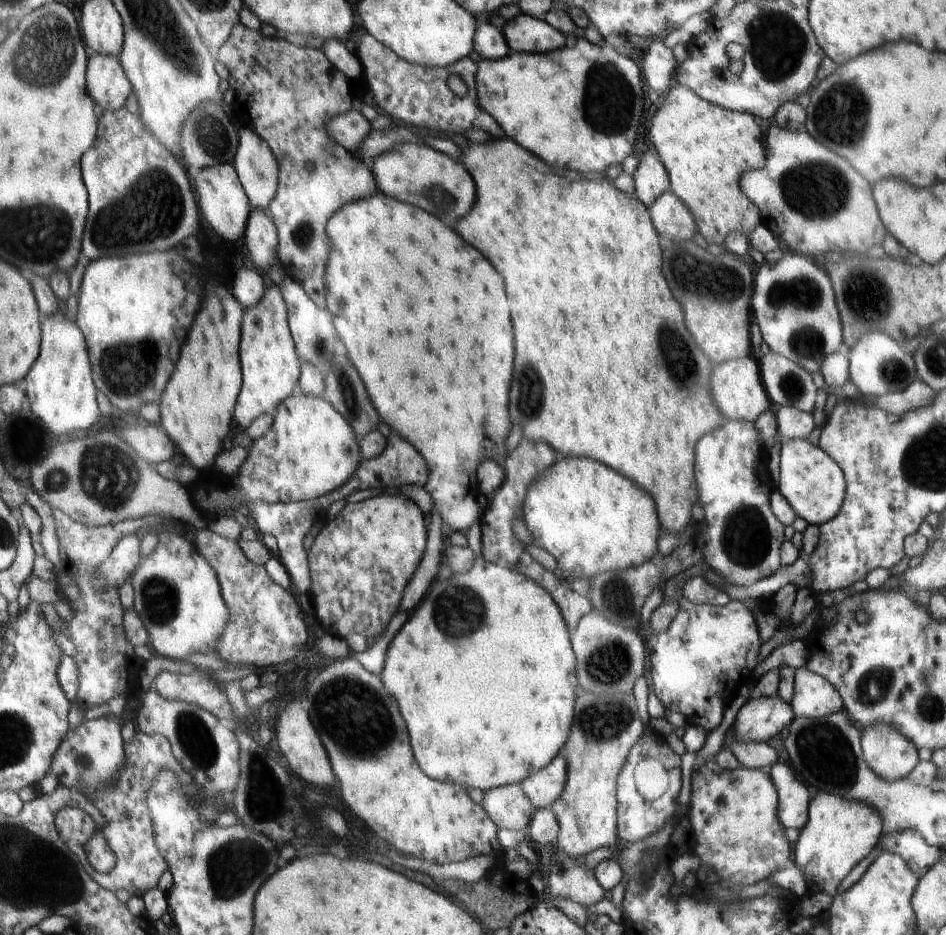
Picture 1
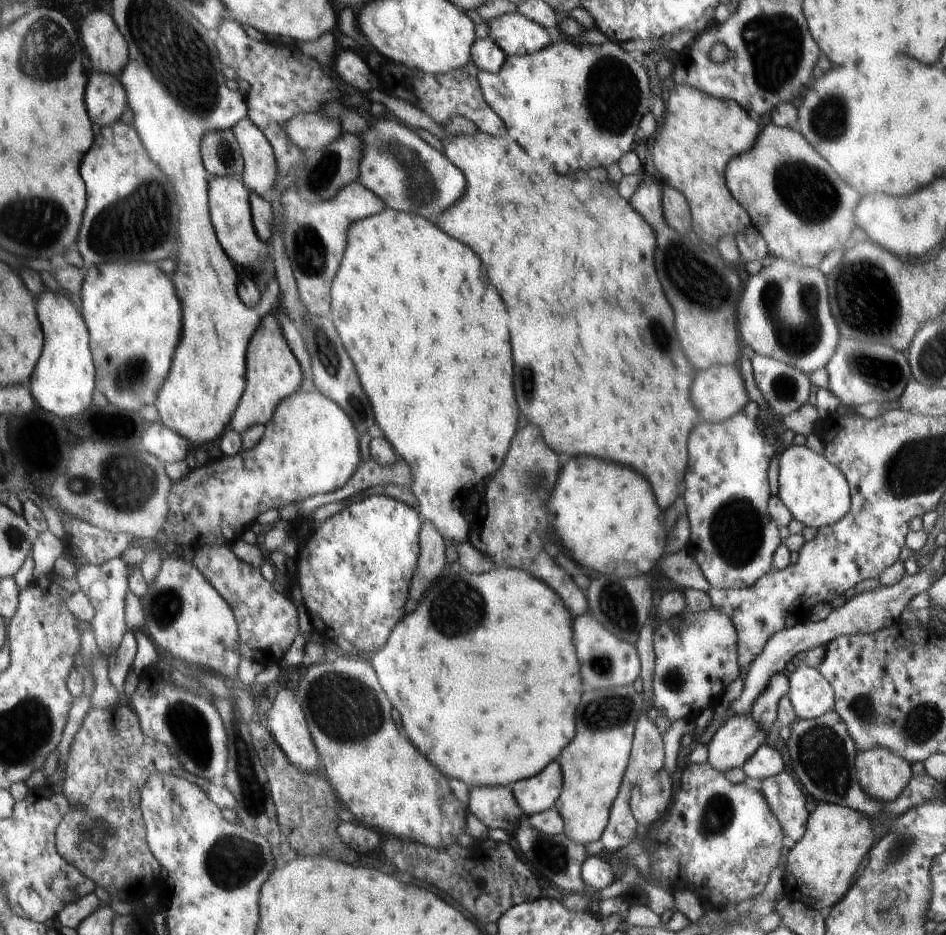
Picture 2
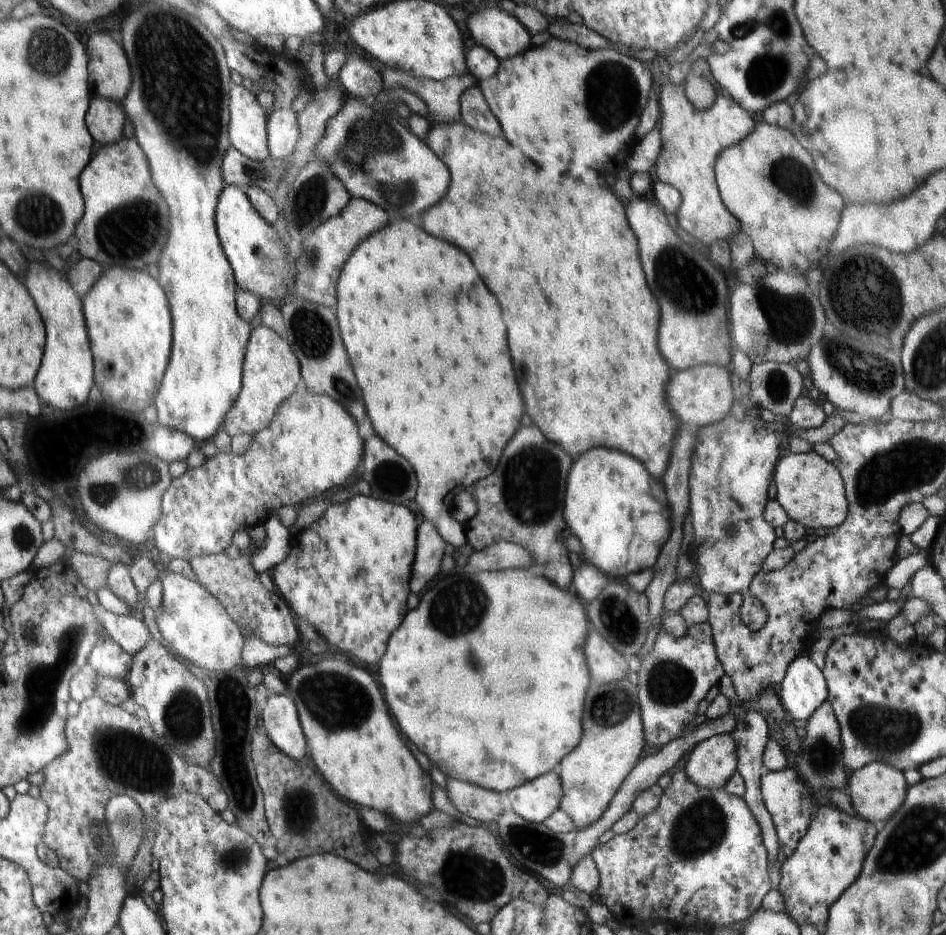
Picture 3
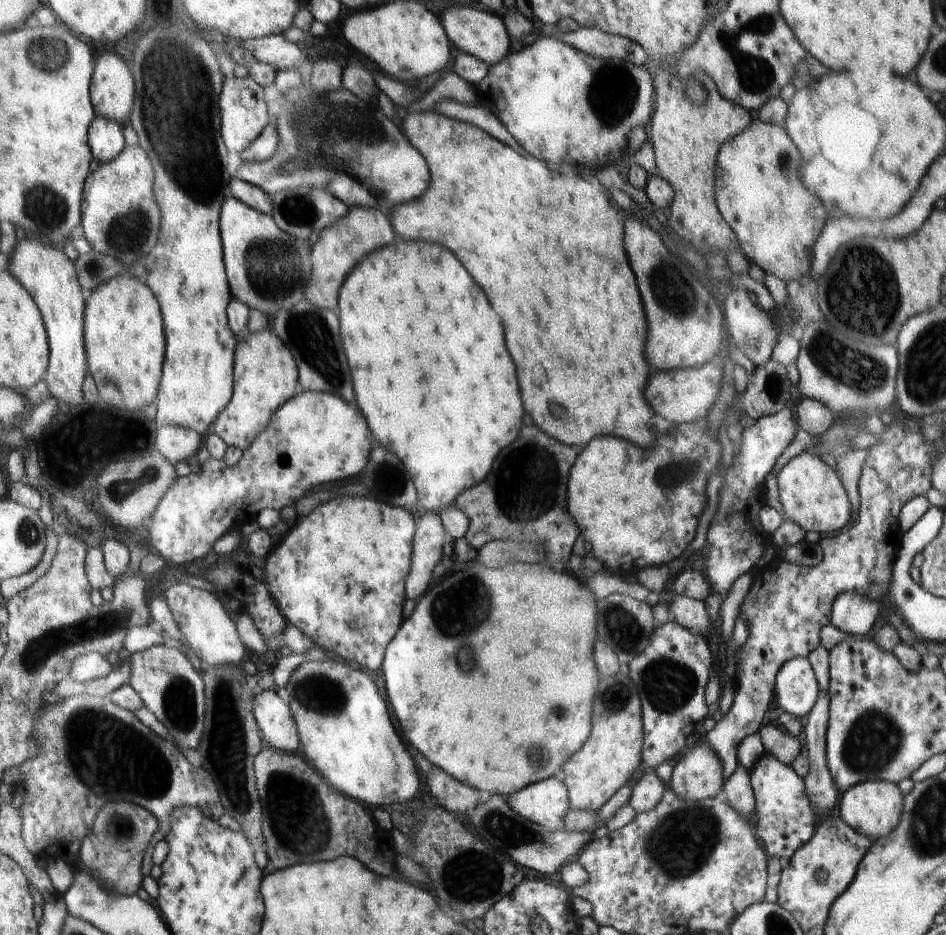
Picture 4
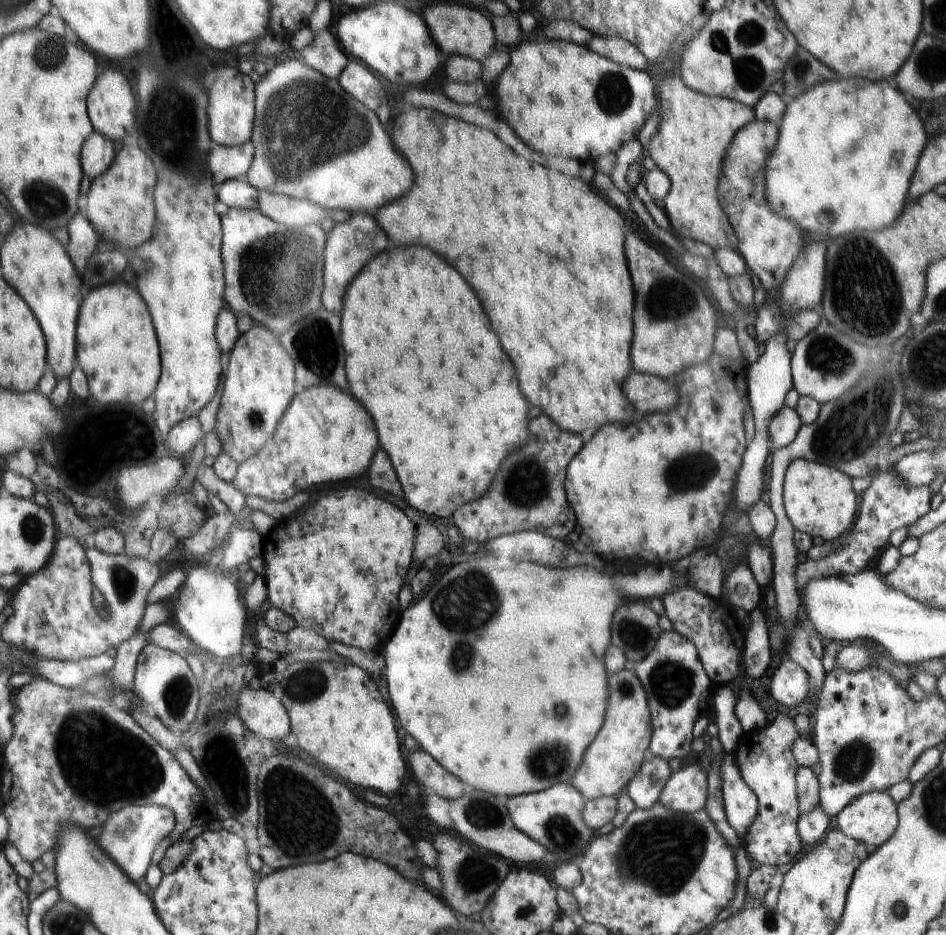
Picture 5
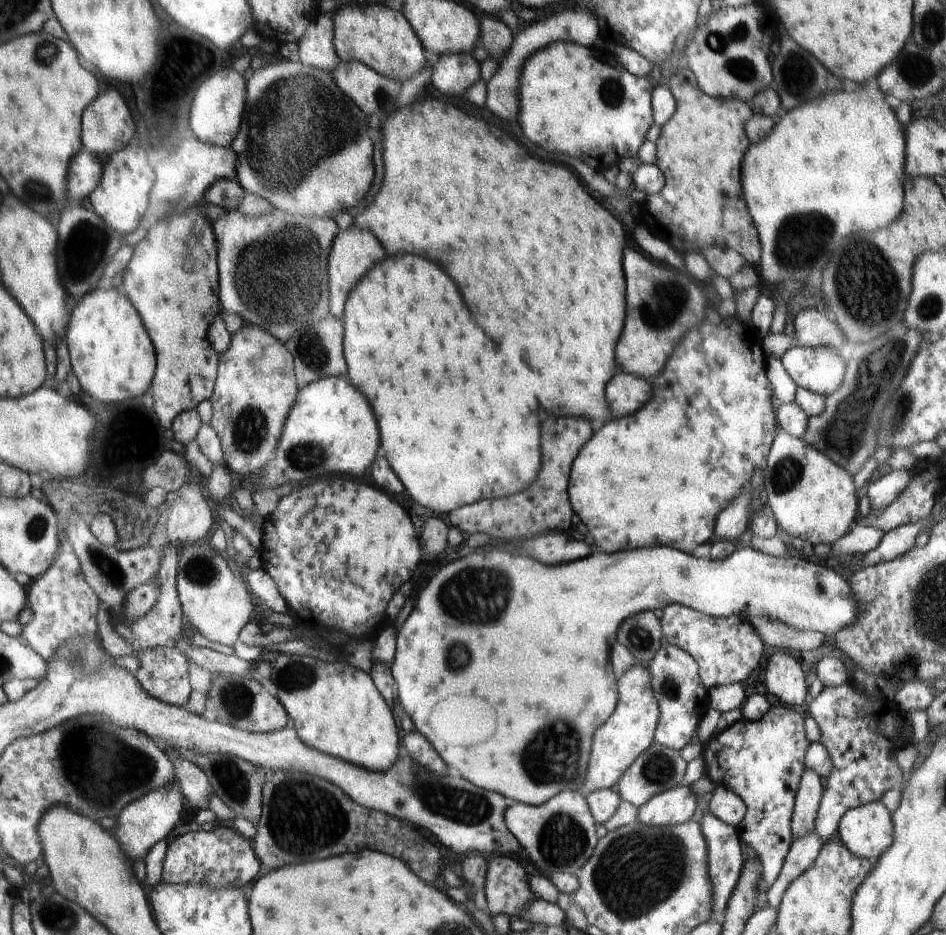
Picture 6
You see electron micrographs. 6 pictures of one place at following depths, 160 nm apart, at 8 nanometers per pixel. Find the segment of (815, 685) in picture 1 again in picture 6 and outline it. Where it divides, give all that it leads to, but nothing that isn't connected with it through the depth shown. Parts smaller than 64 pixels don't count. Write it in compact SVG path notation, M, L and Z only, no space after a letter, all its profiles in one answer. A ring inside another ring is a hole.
M777 649L775 654L773 653L767 660L765 683L766 688L772 693L778 696L778 700L782 704L788 704L788 706L800 706L804 700L806 700L806 693L808 692L808 686L804 679L804 672L794 657L787 653L786 650Z

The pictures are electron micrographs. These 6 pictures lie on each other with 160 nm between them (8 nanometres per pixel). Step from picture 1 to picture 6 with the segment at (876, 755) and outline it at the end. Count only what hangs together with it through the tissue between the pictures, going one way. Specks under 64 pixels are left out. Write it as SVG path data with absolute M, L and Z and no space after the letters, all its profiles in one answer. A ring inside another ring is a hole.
M881 800L852 807L840 819L838 836L853 855L876 861L893 841L891 813Z

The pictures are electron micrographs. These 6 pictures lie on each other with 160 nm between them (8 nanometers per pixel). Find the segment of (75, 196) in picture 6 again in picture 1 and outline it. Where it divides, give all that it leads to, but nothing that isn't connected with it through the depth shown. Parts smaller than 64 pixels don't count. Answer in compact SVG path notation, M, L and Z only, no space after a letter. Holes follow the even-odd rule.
M92 53L92 70L88 70L88 90L102 111L123 109L126 98L132 92L131 80L128 79L119 56Z

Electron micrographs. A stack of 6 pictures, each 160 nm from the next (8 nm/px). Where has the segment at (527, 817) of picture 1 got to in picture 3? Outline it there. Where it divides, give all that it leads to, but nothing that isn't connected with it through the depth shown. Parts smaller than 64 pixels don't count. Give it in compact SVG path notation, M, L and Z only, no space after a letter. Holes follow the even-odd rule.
M448 779L446 790L450 802L465 816L470 816L480 823L492 822L500 818L504 805L500 797L504 794L489 790L467 781L458 782Z

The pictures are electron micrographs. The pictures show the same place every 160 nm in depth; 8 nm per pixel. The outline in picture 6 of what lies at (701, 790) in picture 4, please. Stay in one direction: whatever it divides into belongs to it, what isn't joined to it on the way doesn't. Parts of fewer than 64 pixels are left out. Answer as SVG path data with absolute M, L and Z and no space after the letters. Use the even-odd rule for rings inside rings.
M680 784L652 797L638 808L637 819L643 825L661 827L679 825L698 816L696 797L691 786Z

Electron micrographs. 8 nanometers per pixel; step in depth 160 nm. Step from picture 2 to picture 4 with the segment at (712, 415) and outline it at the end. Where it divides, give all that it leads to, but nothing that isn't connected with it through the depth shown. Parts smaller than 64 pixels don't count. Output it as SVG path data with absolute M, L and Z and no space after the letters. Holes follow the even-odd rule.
M714 355L704 366L689 369L676 369L670 372L656 372L644 390L650 408L662 418L676 424L694 422L707 416L708 410L718 397L722 379L724 357Z

